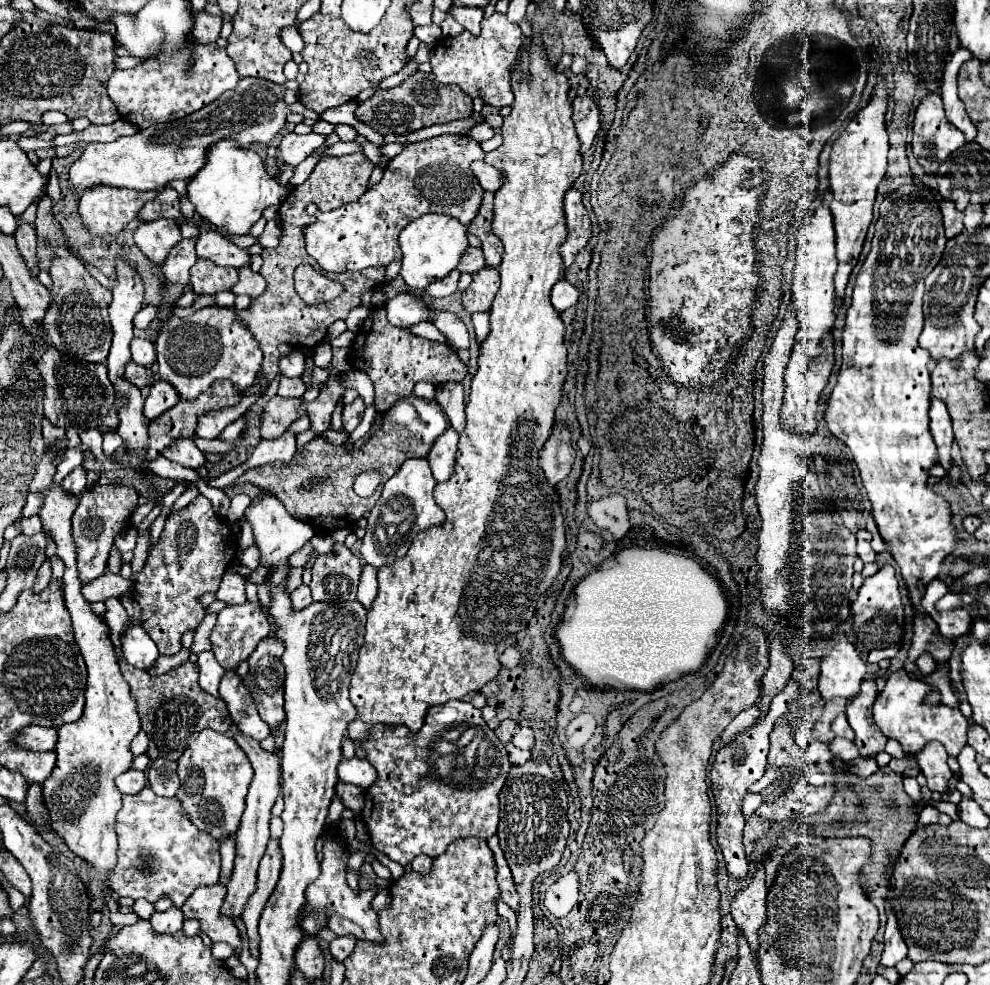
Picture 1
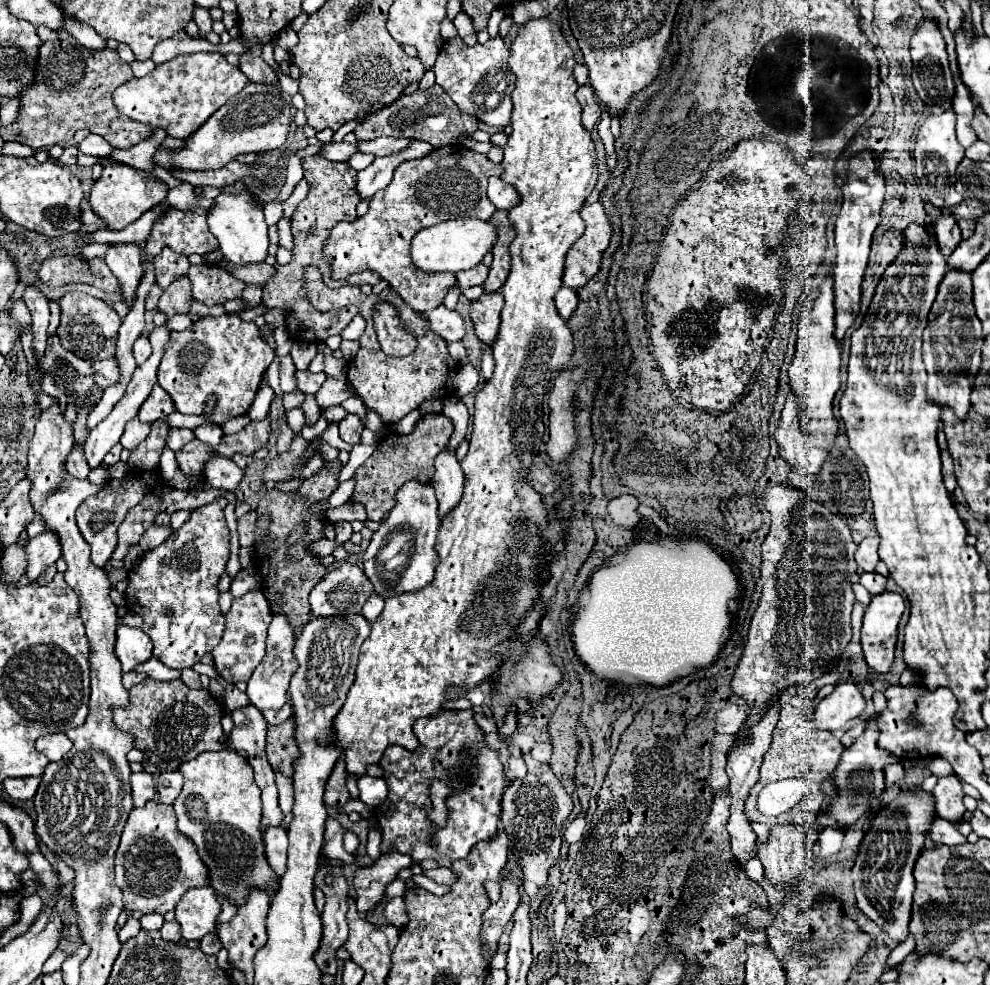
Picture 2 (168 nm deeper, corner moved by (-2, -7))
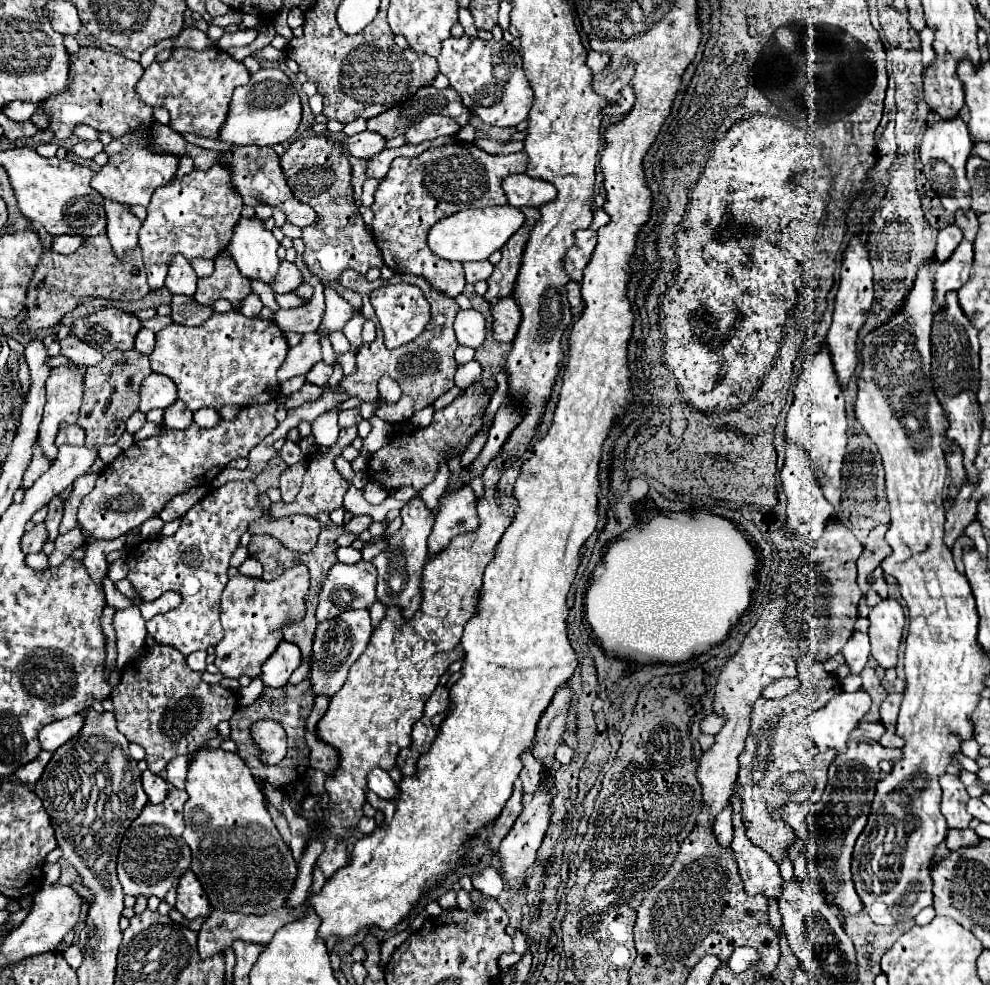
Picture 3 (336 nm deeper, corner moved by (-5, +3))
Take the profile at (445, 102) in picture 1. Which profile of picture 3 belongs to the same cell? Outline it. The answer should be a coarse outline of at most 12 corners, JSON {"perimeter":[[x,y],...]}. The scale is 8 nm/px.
{"perimeter":[[453,88],[419,90],[409,102],[367,120],[395,138],[429,114],[465,126],[469,110]]}

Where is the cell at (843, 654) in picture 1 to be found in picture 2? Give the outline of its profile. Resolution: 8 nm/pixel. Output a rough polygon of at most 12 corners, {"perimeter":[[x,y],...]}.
{"perimeter":[[854,680],[838,682],[814,714],[814,724],[838,730],[866,702]]}

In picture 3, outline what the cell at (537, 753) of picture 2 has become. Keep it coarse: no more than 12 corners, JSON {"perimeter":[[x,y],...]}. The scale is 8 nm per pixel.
{"perimeter":[[559,744],[555,760],[559,764],[569,764],[573,748],[567,744]]}

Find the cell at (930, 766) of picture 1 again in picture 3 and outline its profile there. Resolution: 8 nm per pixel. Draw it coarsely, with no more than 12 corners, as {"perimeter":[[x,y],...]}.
{"perimeter":[[953,774],[939,778],[949,828],[965,830],[969,794]]}

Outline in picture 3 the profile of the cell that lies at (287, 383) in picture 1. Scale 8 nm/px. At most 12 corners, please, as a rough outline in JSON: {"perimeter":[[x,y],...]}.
{"perimeter":[[305,382],[301,390],[285,396],[283,406],[297,408],[321,398],[325,388]]}

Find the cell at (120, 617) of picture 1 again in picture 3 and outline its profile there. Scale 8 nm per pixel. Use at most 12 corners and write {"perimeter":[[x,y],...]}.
{"perimeter":[[127,578],[115,582],[115,588],[133,600],[135,606],[141,604],[139,594]]}

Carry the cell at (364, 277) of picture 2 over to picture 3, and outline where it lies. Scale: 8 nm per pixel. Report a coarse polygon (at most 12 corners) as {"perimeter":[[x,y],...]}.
{"perimeter":[[295,140],[281,156],[289,190],[319,214],[302,229],[307,268],[339,284],[385,262],[353,200],[339,142]]}

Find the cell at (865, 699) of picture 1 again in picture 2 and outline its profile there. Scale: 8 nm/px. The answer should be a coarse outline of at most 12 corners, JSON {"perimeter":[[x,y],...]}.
{"perimeter":[[874,692],[864,734],[834,770],[836,824],[852,828],[884,792],[884,766],[896,756],[876,746],[887,707]]}

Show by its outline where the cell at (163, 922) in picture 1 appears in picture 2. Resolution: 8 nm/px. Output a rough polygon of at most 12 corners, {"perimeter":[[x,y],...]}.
{"perimeter":[[164,922],[160,934],[164,940],[180,940],[180,924]]}

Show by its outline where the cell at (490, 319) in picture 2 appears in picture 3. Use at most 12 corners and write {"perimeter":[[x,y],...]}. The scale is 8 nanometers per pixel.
{"perimeter":[[513,298],[493,304],[493,338],[511,344],[521,314]]}

